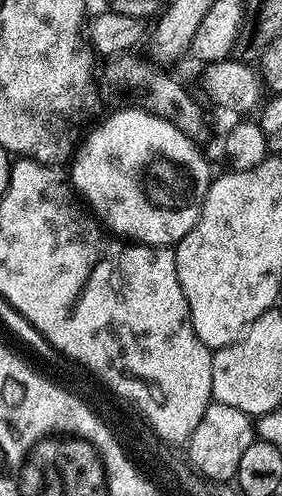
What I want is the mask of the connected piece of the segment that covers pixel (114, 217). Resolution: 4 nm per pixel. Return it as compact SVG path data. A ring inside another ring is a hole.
M138 105L118 110L111 110L99 127L91 126L85 132L68 167L69 182L102 226L115 236L151 247L176 245L198 224L202 202L212 182L210 167L195 140L163 116Z

